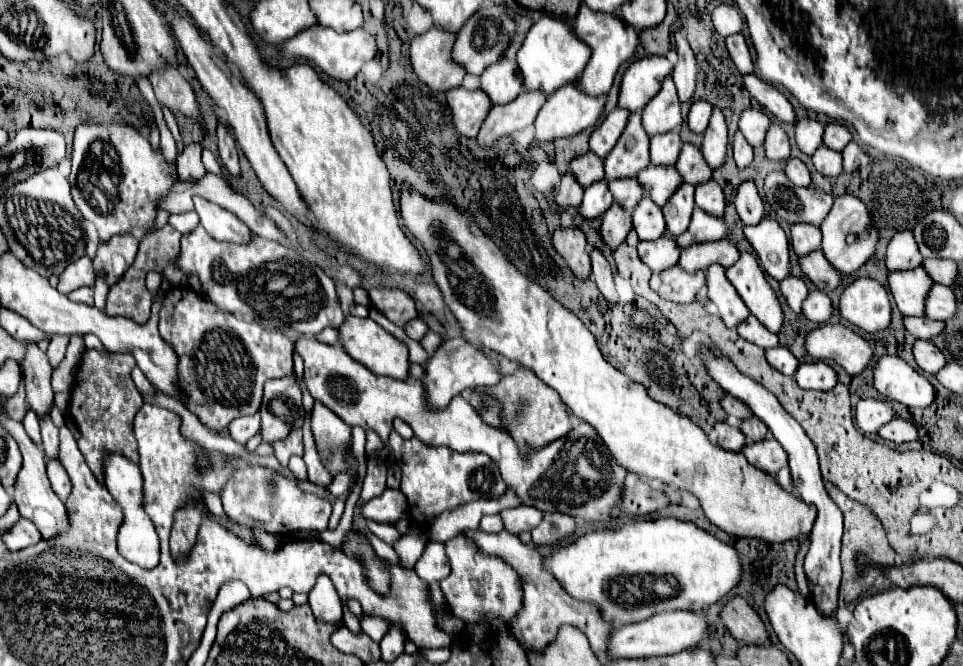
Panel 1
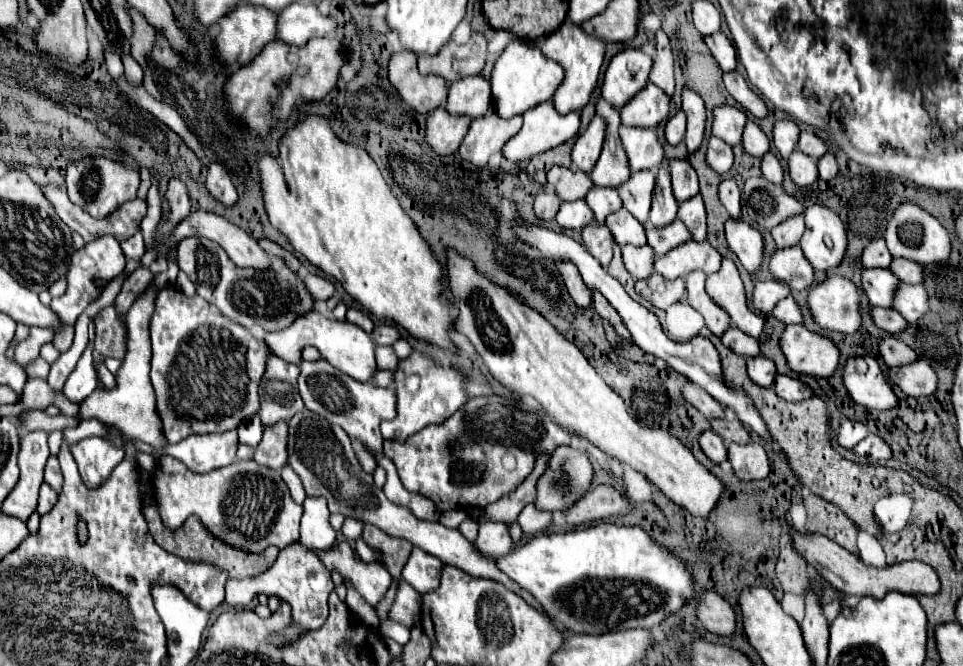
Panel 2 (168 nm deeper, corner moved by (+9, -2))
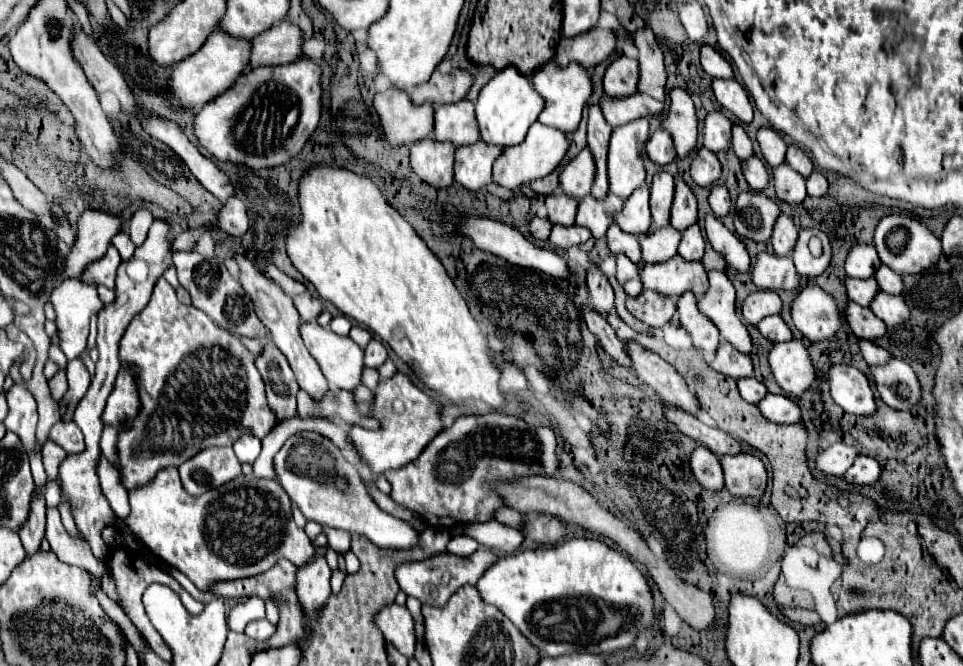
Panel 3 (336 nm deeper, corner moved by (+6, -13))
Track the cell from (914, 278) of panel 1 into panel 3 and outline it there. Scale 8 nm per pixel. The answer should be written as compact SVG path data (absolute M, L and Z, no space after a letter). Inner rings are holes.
M846 278L844 284L846 284L848 300L854 300L860 306L870 306L870 302L874 300L874 294L878 294L878 286L874 278L866 278L866 280Z

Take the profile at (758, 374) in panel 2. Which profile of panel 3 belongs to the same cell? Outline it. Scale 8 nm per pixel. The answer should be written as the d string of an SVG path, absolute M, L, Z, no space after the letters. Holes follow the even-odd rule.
M740 378L736 386L738 386L740 396L748 404L758 404L766 396L766 386L762 386L762 382L758 382L756 378Z

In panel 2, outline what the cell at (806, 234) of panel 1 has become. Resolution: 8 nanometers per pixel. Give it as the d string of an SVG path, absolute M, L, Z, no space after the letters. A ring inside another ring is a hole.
M795 215L783 223L779 223L777 227L771 229L771 235L777 243L779 249L785 249L785 247L793 247L793 245L799 245L799 239L805 231L805 223L803 223L803 217L801 215Z

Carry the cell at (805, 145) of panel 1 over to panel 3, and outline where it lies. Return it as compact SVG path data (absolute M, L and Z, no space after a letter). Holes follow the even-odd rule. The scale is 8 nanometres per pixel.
M760 128L756 134L756 140L760 144L762 156L766 160L768 166L780 166L784 162L784 154L786 154L786 142L782 140L782 136L772 130L772 128Z

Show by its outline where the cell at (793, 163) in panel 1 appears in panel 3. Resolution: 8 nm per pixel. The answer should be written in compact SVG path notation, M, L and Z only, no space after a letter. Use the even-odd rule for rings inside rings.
M750 156L748 160L742 162L742 174L752 190L762 190L768 184L768 170L764 162L756 156Z

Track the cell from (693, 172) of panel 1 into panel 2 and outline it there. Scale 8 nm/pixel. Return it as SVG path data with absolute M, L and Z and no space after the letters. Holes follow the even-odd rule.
M671 159L669 167L671 167L675 199L681 203L681 201L695 197L699 193L699 181L697 181L697 173L691 167L691 163L685 159Z

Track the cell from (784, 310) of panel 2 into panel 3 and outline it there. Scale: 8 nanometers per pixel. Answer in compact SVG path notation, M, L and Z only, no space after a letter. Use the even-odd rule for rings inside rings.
M778 314L760 320L760 322L756 324L756 328L758 328L760 334L762 334L766 340L770 340L772 344L792 340L792 332L790 332L790 328L784 324L784 320L782 320Z

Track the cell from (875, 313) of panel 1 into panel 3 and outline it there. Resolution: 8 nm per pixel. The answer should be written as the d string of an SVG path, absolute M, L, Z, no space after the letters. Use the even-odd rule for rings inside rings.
M806 284L790 304L794 326L810 340L820 342L834 336L840 328L840 316L834 298L816 284Z

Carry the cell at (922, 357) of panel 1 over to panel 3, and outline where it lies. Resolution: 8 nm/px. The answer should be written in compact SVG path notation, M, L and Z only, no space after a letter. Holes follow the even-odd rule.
M858 340L858 346L860 346L860 352L862 352L862 358L868 364L882 364L882 362L886 362L886 358L890 358L890 354L884 348L876 346L870 340Z

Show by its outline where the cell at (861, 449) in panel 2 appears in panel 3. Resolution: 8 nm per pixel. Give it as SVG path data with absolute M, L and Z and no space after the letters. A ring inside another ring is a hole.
M858 456L850 470L844 474L844 480L854 486L874 484L880 476L880 464L870 456Z

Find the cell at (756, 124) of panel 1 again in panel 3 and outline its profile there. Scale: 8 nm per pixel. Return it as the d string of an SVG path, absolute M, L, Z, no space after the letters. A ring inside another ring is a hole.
M710 112L704 118L704 148L712 152L730 148L730 118L722 112Z

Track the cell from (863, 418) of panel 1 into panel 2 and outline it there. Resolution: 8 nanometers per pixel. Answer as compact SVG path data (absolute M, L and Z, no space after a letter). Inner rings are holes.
M843 419L841 427L839 427L837 441L839 441L839 445L843 445L847 449L853 449L867 435L869 435L869 429L867 429L865 423L861 423L857 419Z

